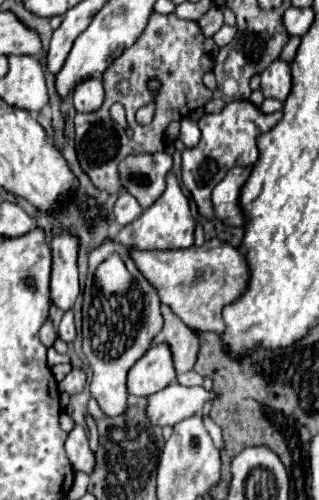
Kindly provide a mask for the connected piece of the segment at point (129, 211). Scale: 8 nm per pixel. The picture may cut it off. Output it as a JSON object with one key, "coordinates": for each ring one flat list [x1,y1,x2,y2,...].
{"coordinates":[[120,193,118,195,118,201,114,205,114,217,120,225,132,223,140,213,142,213,142,207,130,193]]}

